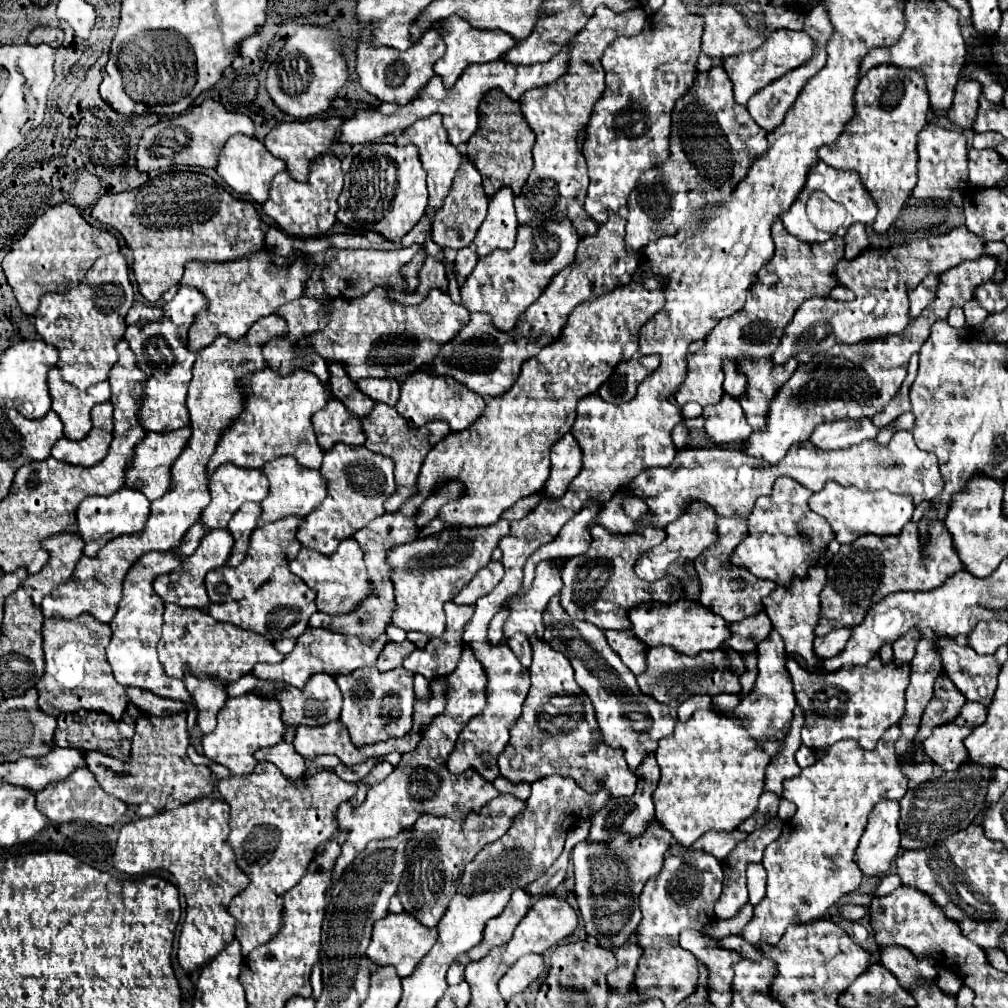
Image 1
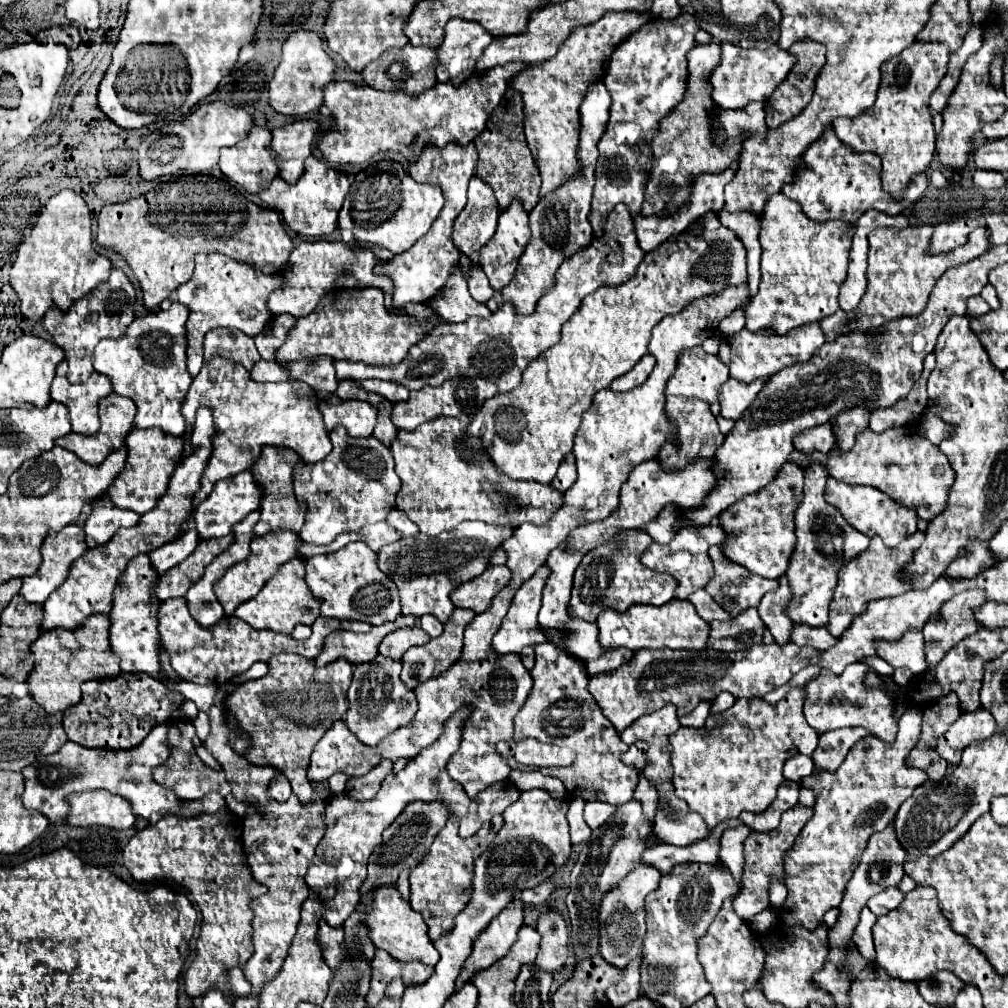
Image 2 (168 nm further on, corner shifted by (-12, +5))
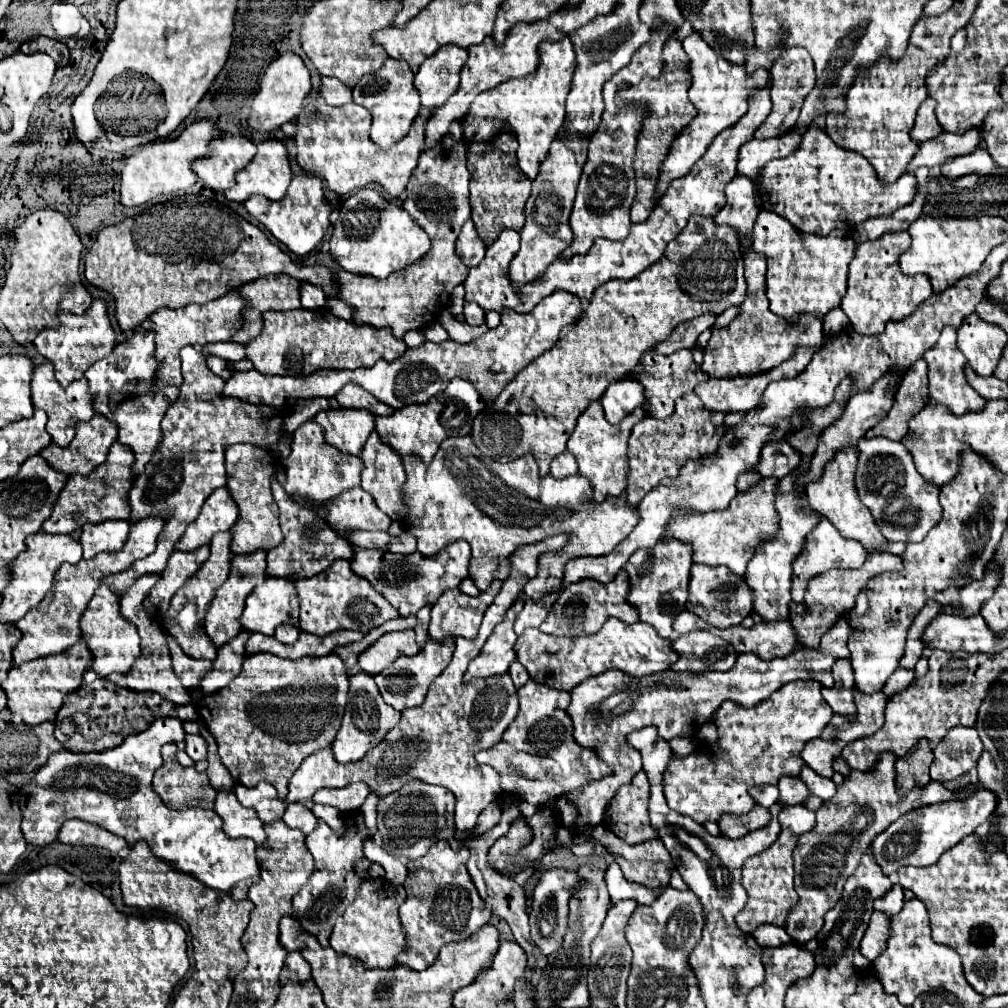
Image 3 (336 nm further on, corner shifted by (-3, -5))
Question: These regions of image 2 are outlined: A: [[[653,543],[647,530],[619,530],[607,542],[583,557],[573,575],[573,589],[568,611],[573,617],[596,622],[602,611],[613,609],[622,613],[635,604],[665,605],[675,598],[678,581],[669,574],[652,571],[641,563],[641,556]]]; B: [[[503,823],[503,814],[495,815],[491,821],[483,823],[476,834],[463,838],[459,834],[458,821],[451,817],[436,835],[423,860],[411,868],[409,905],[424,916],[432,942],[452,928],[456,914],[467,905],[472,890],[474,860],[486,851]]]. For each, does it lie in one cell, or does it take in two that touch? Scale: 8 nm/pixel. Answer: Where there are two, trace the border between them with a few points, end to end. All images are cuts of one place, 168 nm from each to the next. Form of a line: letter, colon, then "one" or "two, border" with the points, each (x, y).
A: one
B: one

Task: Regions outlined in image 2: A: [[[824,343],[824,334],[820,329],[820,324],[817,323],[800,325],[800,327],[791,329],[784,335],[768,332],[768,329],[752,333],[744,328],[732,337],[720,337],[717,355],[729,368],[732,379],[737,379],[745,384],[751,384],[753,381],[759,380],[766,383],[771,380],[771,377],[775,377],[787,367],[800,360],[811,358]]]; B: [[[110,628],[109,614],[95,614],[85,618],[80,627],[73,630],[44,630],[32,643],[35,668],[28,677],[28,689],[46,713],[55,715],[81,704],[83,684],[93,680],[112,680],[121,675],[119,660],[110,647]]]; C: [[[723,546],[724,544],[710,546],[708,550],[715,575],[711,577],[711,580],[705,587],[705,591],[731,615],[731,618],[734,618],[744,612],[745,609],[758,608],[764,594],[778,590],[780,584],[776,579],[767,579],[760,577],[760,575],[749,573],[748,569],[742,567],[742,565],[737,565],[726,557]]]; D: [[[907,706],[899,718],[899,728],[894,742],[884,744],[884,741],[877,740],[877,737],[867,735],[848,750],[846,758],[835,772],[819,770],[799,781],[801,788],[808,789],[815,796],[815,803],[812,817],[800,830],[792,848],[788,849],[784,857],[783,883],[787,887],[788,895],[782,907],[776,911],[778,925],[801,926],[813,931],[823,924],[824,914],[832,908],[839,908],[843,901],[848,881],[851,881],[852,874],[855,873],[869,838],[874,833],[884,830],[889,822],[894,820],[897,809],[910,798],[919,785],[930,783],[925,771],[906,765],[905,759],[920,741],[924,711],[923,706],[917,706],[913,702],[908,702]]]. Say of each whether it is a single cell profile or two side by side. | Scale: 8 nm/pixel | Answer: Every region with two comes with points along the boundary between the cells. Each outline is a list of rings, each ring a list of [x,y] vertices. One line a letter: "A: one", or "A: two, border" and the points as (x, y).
A: one
B: one
C: one
D: one

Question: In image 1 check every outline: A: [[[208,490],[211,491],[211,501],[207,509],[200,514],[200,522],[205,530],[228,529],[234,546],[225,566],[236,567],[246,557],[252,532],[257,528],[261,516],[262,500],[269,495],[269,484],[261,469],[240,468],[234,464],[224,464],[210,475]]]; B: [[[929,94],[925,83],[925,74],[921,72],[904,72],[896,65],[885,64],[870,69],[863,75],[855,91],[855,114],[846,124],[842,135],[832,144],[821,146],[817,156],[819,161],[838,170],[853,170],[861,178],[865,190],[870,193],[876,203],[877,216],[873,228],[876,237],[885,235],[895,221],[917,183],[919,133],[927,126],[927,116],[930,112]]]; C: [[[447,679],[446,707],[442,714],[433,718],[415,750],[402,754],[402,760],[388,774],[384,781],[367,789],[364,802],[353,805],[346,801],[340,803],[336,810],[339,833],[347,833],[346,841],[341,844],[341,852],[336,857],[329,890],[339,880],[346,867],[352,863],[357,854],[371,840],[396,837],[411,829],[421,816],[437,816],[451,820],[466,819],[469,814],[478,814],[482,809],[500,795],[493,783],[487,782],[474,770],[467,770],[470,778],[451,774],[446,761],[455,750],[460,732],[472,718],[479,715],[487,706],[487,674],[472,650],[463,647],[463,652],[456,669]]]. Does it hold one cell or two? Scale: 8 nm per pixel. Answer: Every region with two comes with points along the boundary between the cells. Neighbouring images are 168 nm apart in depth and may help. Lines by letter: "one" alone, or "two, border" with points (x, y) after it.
A: two, border (259, 503), (256, 501), (246, 501), (231, 516), (227, 528)
B: one
C: one

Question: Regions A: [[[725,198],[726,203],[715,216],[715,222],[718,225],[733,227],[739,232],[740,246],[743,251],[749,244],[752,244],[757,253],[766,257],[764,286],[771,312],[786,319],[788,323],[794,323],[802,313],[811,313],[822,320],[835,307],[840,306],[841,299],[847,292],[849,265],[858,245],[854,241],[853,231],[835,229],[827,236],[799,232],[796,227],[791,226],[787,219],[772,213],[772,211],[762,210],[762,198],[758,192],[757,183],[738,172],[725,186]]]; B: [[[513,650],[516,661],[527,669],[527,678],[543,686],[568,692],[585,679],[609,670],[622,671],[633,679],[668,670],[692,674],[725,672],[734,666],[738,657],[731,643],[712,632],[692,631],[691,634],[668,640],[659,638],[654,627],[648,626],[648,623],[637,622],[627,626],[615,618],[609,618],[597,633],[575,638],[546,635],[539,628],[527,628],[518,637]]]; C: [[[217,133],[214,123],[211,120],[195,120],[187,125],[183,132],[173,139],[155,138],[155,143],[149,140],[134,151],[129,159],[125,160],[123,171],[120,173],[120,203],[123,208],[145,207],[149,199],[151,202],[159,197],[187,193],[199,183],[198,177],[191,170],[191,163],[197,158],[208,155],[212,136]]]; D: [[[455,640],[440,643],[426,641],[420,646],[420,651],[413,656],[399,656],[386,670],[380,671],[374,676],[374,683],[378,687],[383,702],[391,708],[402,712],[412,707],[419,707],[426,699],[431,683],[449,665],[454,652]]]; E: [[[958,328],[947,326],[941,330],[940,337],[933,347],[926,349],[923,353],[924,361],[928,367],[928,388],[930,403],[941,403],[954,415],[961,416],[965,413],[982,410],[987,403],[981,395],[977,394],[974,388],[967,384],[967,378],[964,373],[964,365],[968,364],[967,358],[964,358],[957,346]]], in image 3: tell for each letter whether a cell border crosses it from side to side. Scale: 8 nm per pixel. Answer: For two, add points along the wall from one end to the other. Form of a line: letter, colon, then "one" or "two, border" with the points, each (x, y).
A: two, border (761, 209), (751, 227), (750, 240), (752, 243)
B: two, border (672, 639), (670, 649), (676, 657), (669, 666), (670, 669)
C: one
D: one
E: one

